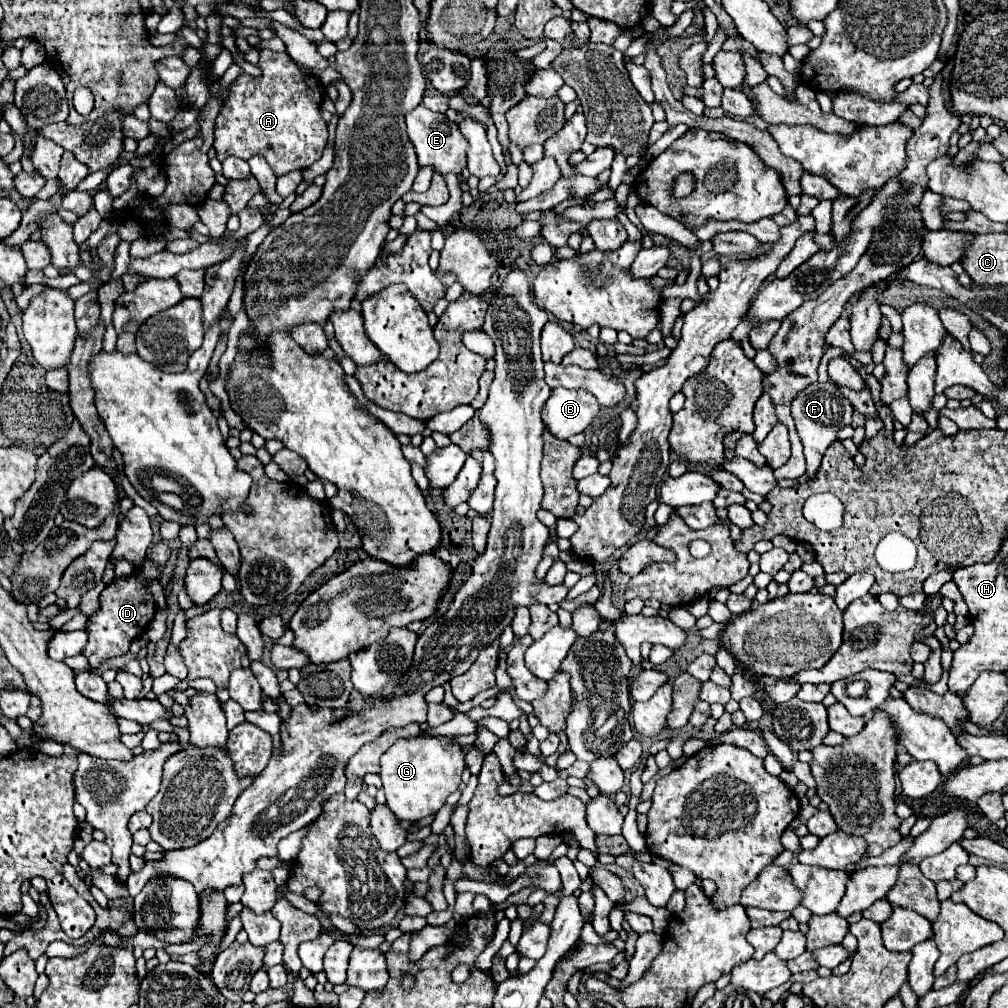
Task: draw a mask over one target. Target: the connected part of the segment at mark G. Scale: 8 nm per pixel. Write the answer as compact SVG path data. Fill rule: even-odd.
M420 733L416 737L398 739L390 751L380 757L380 777L386 791L386 805L398 819L420 821L426 815L438 813L446 797L460 785L460 775L466 767L464 751L452 737Z

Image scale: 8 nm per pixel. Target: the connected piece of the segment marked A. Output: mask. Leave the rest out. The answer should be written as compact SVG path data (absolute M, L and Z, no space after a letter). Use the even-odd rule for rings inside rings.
M260 51L258 67L262 69L262 77L240 75L232 81L228 89L228 97L222 103L222 109L214 123L214 149L216 155L236 155L240 159L250 159L252 155L260 155L268 161L274 175L286 175L294 169L304 171L314 161L322 157L322 151L328 141L328 125L320 115L320 105L324 99L324 85L316 75L308 75L302 71L286 51Z

